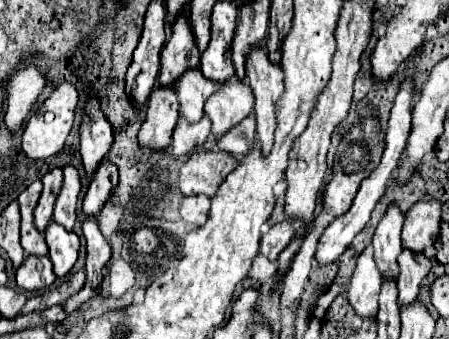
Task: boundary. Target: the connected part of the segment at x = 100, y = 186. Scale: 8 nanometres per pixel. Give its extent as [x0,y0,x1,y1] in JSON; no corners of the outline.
[84,158,118,216]

